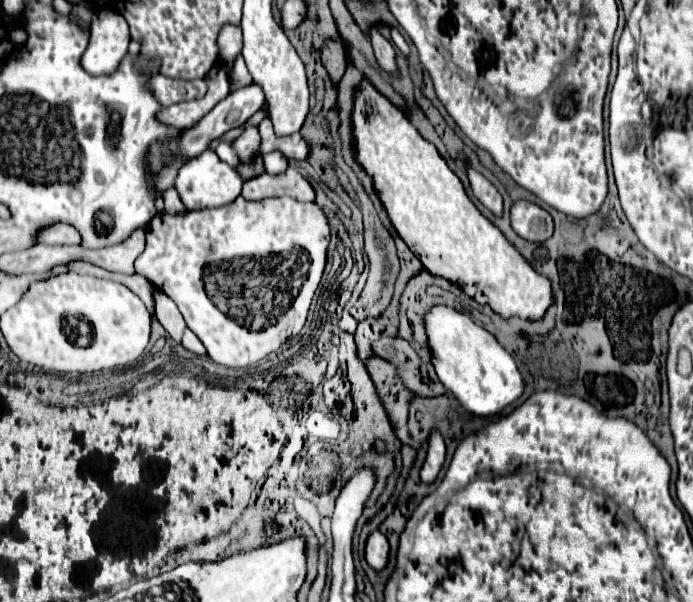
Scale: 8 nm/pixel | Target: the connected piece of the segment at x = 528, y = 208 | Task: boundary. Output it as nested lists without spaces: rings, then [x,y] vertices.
[[[517,200],[511,208],[511,228],[529,242],[545,242],[553,236],[553,218],[537,204]]]

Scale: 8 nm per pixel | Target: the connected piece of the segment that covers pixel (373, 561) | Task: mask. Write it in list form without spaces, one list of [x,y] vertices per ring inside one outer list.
[[[373,532],[367,538],[367,546],[365,546],[365,560],[373,570],[381,570],[387,564],[387,556],[389,556],[389,542],[381,532]]]

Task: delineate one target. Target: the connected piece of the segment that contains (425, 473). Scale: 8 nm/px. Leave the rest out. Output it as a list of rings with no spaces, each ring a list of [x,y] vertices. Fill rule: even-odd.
[[[437,430],[429,432],[429,438],[427,438],[427,444],[429,444],[429,450],[427,450],[427,458],[421,466],[421,480],[423,482],[433,482],[443,466],[443,460],[445,460],[445,444],[443,444],[443,438]]]

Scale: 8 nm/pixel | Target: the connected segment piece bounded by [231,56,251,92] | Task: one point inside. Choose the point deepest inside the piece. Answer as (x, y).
(241, 77)

